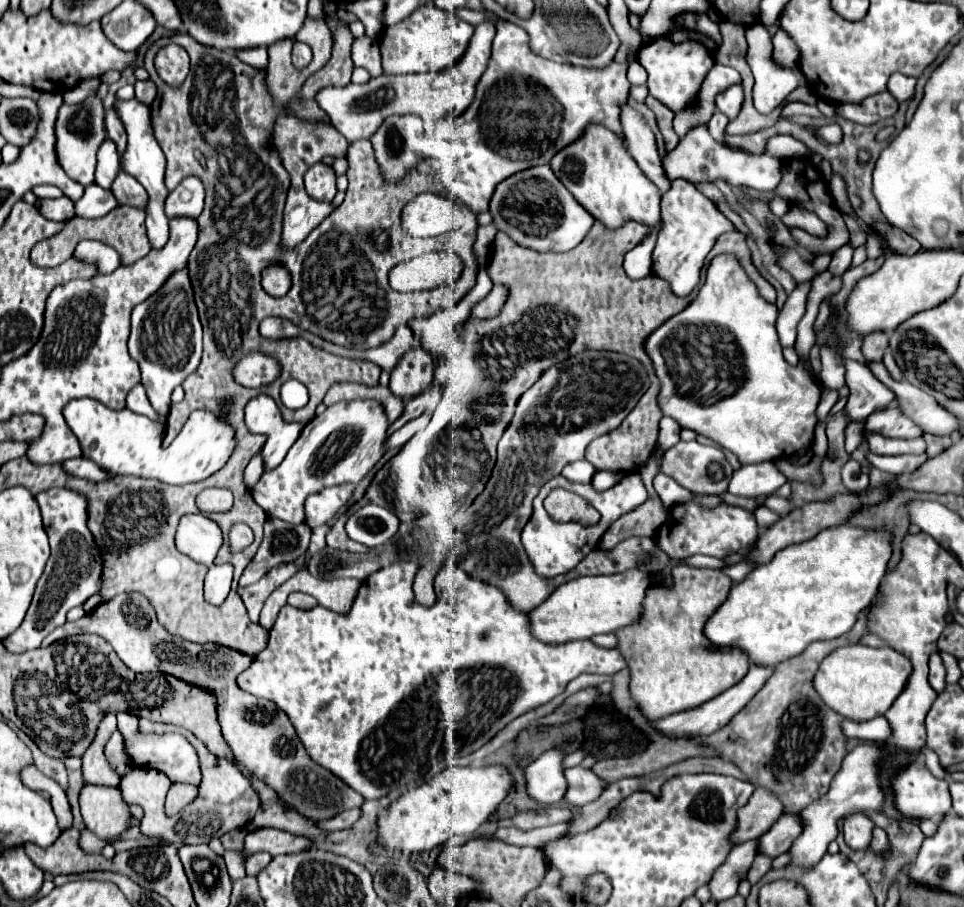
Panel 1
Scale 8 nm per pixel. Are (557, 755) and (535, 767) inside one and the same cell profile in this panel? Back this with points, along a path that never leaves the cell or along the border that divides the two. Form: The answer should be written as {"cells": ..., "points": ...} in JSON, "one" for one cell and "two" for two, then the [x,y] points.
{"cells":"one","points":[[546,764]]}

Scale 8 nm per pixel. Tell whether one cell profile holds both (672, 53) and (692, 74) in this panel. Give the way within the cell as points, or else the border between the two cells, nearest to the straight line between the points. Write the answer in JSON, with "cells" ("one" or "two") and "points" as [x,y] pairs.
{"cells":"one","points":[[695,71]]}

